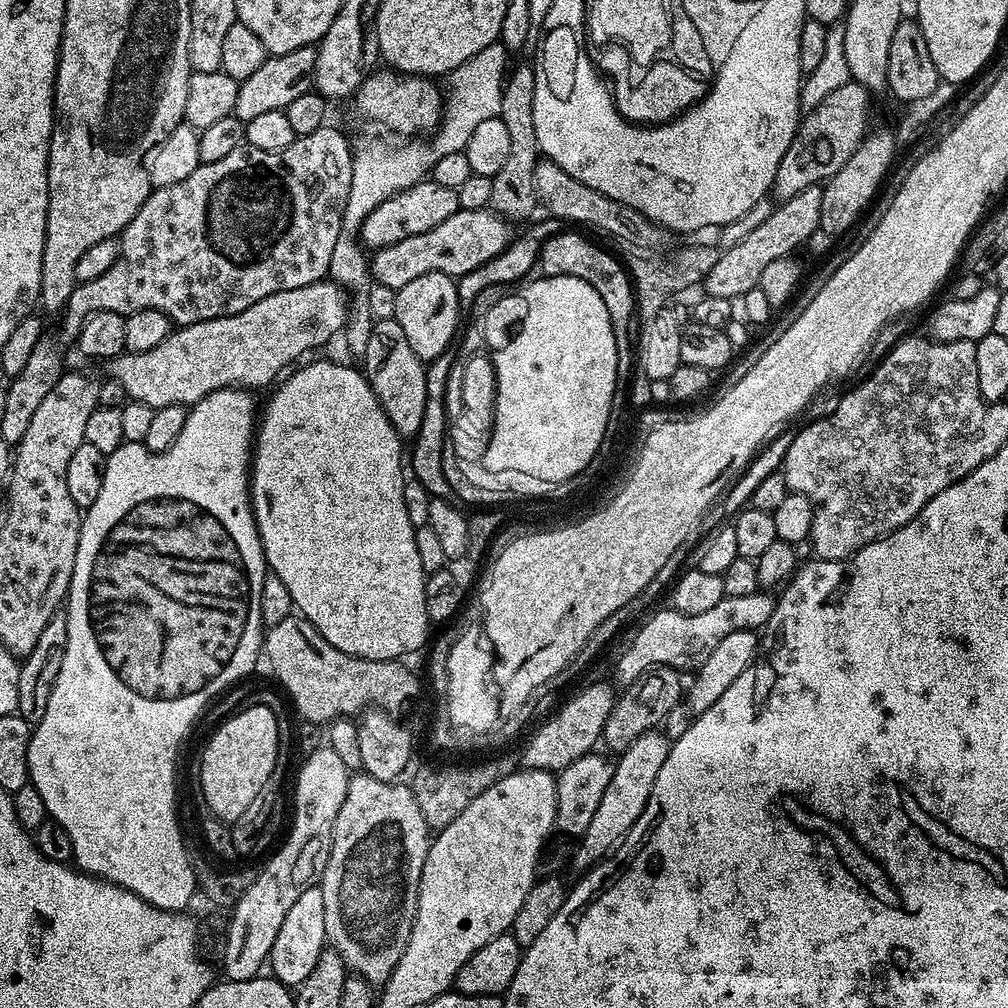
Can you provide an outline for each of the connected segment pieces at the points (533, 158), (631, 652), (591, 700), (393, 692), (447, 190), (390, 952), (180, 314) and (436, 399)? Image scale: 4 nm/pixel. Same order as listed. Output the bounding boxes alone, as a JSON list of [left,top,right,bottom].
[[492,63,541,222],[614,590,774,686],[523,682,614,774],[262,614,420,726],[358,178,460,249],[318,774,430,986],[60,126,353,342],[410,349,457,498]]

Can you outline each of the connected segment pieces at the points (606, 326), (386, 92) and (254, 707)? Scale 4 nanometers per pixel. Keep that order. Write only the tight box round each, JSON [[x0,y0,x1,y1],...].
[[488,276,618,480],[354,70,442,138],[198,702,282,822]]

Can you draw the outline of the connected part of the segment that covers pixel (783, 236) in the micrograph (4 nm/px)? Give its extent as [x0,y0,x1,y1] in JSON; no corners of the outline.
[703,184,823,302]

